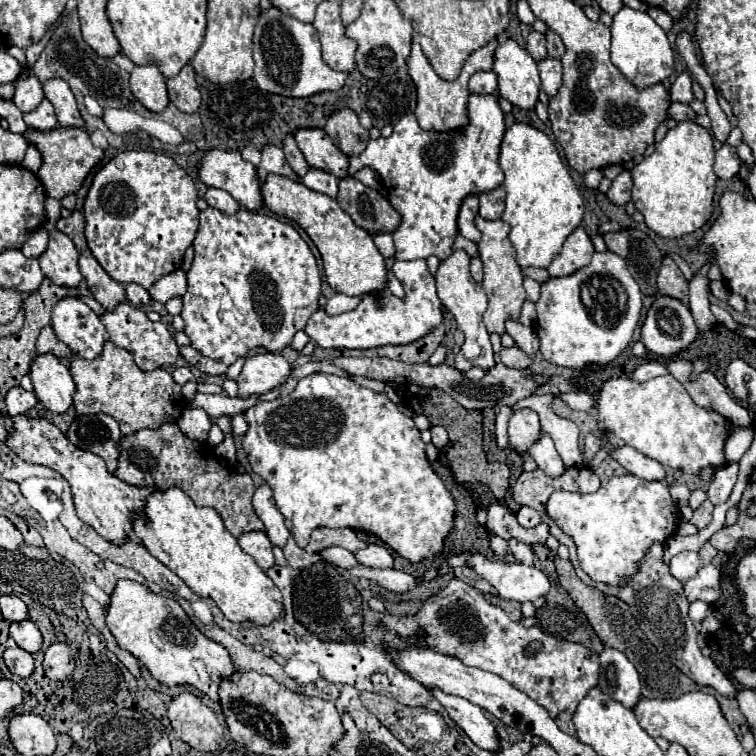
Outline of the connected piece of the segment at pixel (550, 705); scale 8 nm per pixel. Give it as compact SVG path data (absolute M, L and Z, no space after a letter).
M452 578L442 592L428 598L416 616L398 618L386 614L378 626L384 626L400 636L416 636L416 630L424 628L428 634L426 644L436 652L454 656L466 666L498 674L544 706L552 718L556 718L562 710L572 714L588 690L598 684L600 676L598 654L590 652L582 644L556 640L536 626L524 628L520 622L510 620L500 606L486 602L482 592L458 578Z

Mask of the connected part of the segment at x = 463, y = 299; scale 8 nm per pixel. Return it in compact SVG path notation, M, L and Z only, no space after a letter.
M454 250L448 258L444 258L438 266L436 272L436 288L438 288L438 298L442 300L442 304L446 304L446 310L456 318L458 328L464 332L466 340L460 348L460 352L456 354L456 368L466 372L472 366L480 366L484 370L494 366L494 352L492 352L492 344L490 344L490 334L484 328L482 316L486 312L488 300L486 300L486 292L484 288L470 276L470 256L466 250Z

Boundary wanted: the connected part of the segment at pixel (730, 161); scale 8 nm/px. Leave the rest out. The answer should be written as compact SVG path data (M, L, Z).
M722 144L722 148L716 150L716 162L714 162L716 176L730 180L732 176L738 174L738 168L740 168L740 158L736 154L736 148L730 144Z

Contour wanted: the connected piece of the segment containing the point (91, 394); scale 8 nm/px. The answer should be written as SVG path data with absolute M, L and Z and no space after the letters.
M112 342L104 344L104 352L100 356L96 356L96 360L80 360L80 356L70 356L68 360L70 360L70 374L76 382L76 392L74 392L76 412L80 412L80 414L104 412L120 424L122 434L134 434L142 428L158 428L160 424L176 422L186 408L186 402L182 398L182 386L172 380L172 374L166 368L156 368L152 372L144 372L142 368L136 366L134 356L128 350L124 350Z

